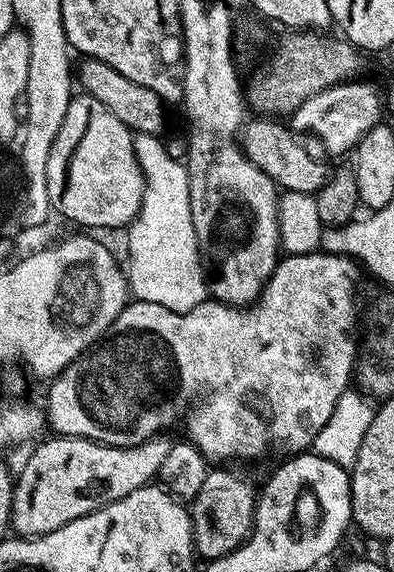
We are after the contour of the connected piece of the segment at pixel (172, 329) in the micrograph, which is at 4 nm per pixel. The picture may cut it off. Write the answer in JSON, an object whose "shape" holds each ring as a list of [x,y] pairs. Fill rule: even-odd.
{"shape":[[[286,254],[272,272],[258,301],[251,302],[248,306],[228,306],[225,302],[207,300],[181,314],[168,308],[160,308],[160,304],[131,301],[120,312],[120,316],[116,316],[101,341],[76,360],[72,360],[72,364],[65,366],[49,383],[50,391],[46,394],[46,402],[44,401],[49,429],[54,429],[51,431],[58,436],[87,438],[105,446],[138,446],[141,442],[161,435],[165,426],[176,425],[198,394],[198,407],[187,416],[186,430],[190,433],[187,434],[189,441],[211,463],[226,464],[229,463],[226,462],[229,458],[258,458],[266,449],[274,450],[277,446],[287,446],[290,452],[309,451],[354,377],[356,359],[360,353],[359,339],[354,339],[354,333],[358,330],[358,270],[360,271],[359,263],[344,254]]]}

